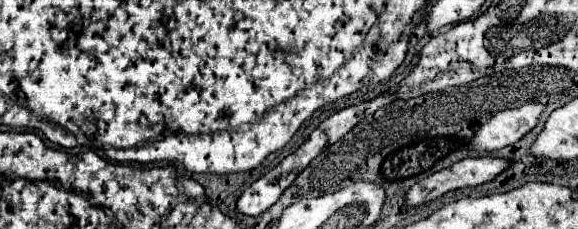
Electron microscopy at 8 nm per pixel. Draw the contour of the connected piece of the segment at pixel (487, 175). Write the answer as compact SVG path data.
M469 157L463 159L439 173L433 173L419 183L415 183L407 195L405 205L417 207L425 205L449 191L463 189L463 187L475 187L481 183L491 181L497 173L501 173L509 165L507 159L493 159L493 157Z

